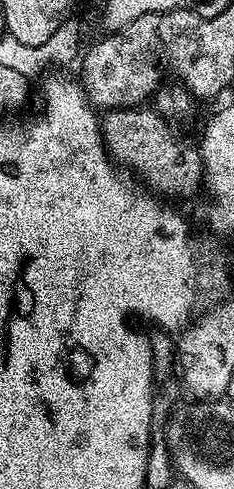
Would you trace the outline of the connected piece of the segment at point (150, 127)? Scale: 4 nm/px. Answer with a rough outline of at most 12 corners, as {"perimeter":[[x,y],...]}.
{"perimeter":[[147,105],[103,115],[113,163],[172,200],[201,185],[200,147]]}

